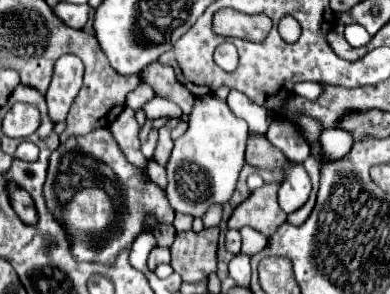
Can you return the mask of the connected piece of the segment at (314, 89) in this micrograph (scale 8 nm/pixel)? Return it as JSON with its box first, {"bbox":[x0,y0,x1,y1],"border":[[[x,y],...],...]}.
{"bbox":[294,82,323,100],"border":[[[301,82],[294,86],[294,93],[303,96],[309,100],[317,99],[323,91],[323,87],[319,83]]]}

